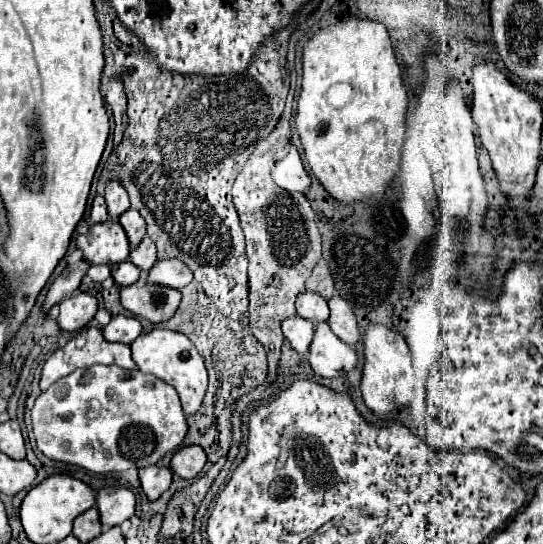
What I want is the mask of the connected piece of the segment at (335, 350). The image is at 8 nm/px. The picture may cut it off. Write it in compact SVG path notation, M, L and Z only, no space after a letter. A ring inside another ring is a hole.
M315 322L315 334L309 346L309 364L319 376L335 378L357 364L357 354L331 332L327 322Z

